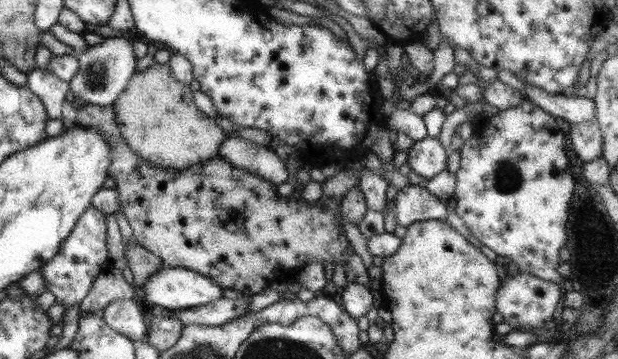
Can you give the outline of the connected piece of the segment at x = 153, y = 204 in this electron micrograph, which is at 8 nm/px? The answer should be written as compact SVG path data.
M87 104L77 112L75 124L97 129L97 132L107 138L111 147L111 166L107 168L107 173L115 179L116 187L113 189L119 192L119 208L133 229L133 240L161 258L164 265L192 270L217 282L223 289L233 289L243 296L251 296L260 293L272 282L287 281L289 276L295 275L306 264L317 259L322 264L331 262L333 266L342 263L348 282L367 285L375 299L374 306L383 306L384 294L371 288L367 267L362 259L355 253L346 256L346 260L340 260L341 253L351 245L339 218L340 206L345 193L358 182L349 169L341 169L335 176L324 181L320 202L307 203L297 195L282 197L277 193L275 183L245 169L231 166L219 154L207 163L195 163L183 171L153 167L135 154L125 142L119 130L121 126L116 124L112 106Z

